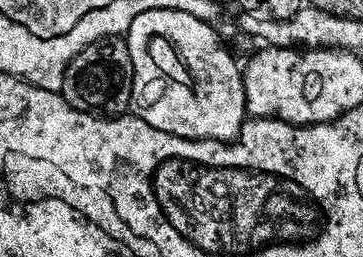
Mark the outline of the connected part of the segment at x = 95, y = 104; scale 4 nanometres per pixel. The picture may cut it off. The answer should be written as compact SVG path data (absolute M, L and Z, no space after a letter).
M113 37L110 39L99 39L94 41L94 45L86 45L70 61L70 65L64 74L62 89L60 94L64 100L74 109L85 111L91 115L102 115L105 117L115 117L123 115L129 110L132 102L132 78L134 69L130 61L130 49L128 40L124 37Z

